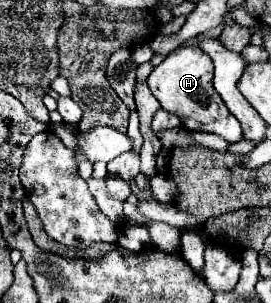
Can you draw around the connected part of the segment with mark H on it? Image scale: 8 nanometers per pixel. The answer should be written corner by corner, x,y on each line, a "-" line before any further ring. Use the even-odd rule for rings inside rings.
180,46
178,50
170,52
148,76
146,84
160,102
164,110
170,110
180,116
182,126
186,130
202,130
202,132
214,132
228,142
242,140
242,128
240,122
226,110
224,102
218,98
214,86
212,86
212,60
194,46

